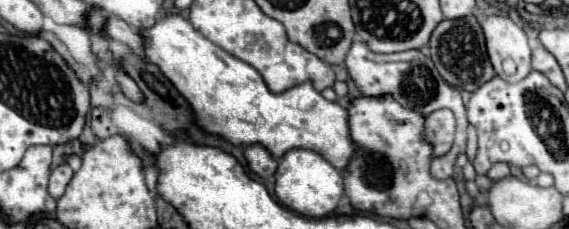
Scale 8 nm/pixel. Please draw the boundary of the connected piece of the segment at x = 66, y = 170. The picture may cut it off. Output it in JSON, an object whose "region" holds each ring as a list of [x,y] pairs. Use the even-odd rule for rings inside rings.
{"region":[[[65,162],[65,164],[59,164],[51,170],[51,178],[49,178],[49,194],[53,198],[59,198],[63,192],[65,192],[65,186],[69,184],[69,180],[73,178],[73,170],[71,166]]]}

